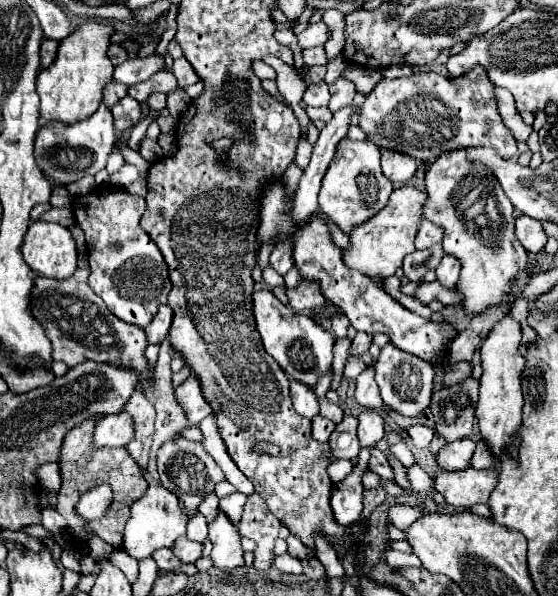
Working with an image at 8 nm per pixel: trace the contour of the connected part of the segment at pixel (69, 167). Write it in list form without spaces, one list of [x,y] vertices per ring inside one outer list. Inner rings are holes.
[[[101,103],[99,109],[87,121],[79,121],[69,127],[61,123],[59,125],[51,123],[49,127],[39,129],[35,137],[35,159],[39,169],[51,183],[69,185],[75,183],[79,177],[97,175],[101,169],[105,169],[107,159],[113,153],[113,145],[115,145],[113,117],[107,105]]]

